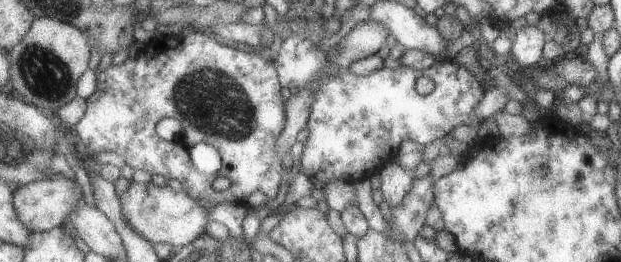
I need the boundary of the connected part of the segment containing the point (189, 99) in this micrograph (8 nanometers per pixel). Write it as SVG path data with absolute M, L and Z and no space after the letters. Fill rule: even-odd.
M193 31L190 35L180 39L176 37L160 37L156 41L150 41L147 44L144 44L144 51L138 52L136 56L128 57L120 65L110 66L104 71L96 71L96 90L95 92L87 98L88 107L86 115L82 121L79 121L73 128L73 133L78 135L84 145L86 145L90 150L94 152L108 152L113 151L114 153L120 155L126 160L126 163L130 167L135 169L142 169L147 171L150 174L159 174L166 179L176 179L178 180L184 191L190 194L194 199L197 200L210 200L212 203L217 202L218 205L221 203L242 203L246 201L246 197L250 197L254 191L261 191L268 199L276 199L280 195L280 187L282 187L282 173L284 173L284 165L282 165L282 156L278 153L277 142L279 141L282 132L285 130L287 124L287 113L285 108L286 100L284 101L284 95L282 95L282 82L281 77L278 73L276 64L271 59L265 57L265 53L259 55L256 53L246 53L246 51L241 51L238 49L233 49L232 47L226 44L219 44L216 40L216 37L208 37L204 33L198 33ZM164 118L176 118L184 123L184 127L190 127L192 129L192 137L200 137L202 141L206 141L207 144L213 145L220 151L221 156L223 157L223 168L214 175L204 175L197 167L196 164L192 161L190 150L186 145L183 145L182 142L174 143L169 142L168 140L163 140L159 137L157 130L157 125L159 121ZM218 177L227 177L231 182L226 190L216 191L214 190L214 185L212 181L214 178Z

